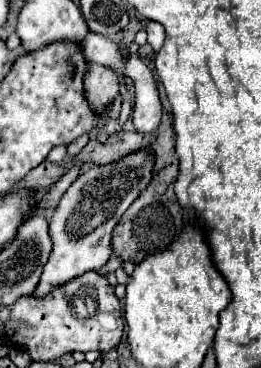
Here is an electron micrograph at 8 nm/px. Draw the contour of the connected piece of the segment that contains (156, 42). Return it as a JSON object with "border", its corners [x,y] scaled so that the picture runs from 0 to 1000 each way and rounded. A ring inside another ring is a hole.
{"border":[[[567,60],[559,87],[567,87],[567,120],[605,141],[628,114],[628,76],[605,60]]]}

